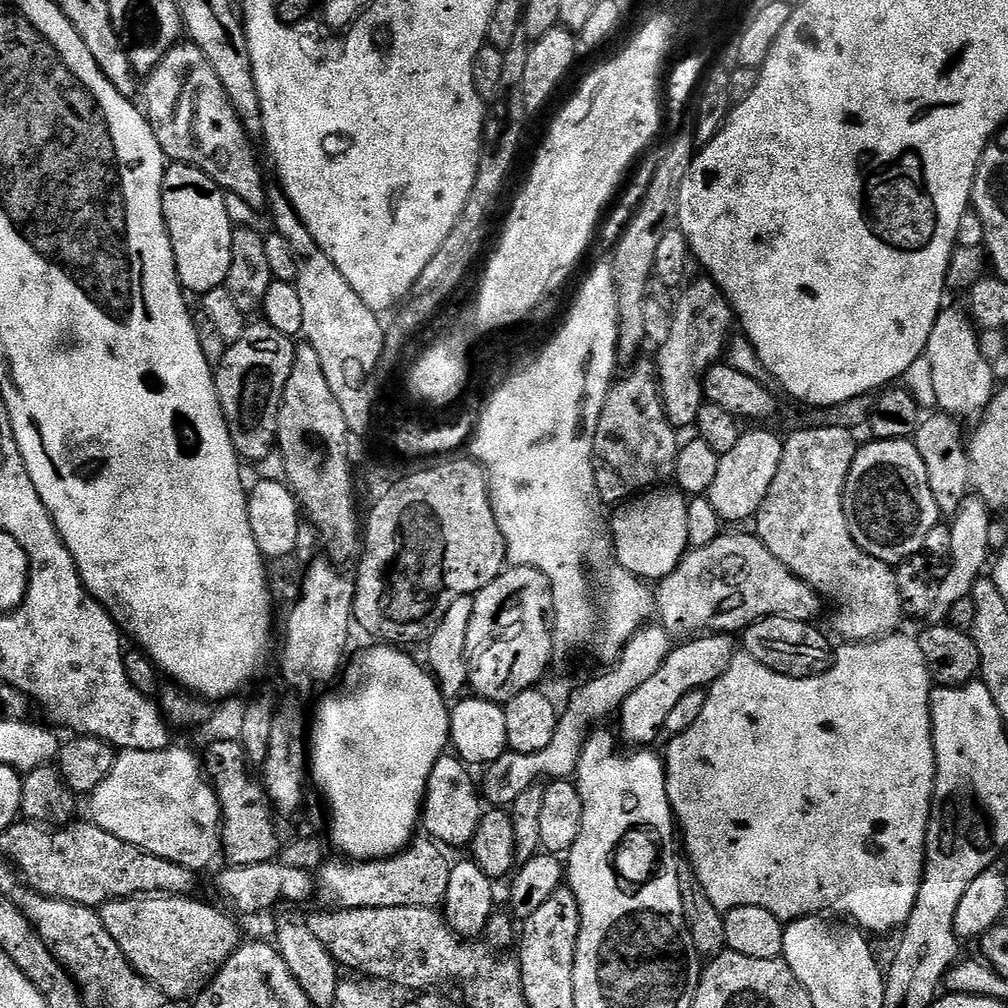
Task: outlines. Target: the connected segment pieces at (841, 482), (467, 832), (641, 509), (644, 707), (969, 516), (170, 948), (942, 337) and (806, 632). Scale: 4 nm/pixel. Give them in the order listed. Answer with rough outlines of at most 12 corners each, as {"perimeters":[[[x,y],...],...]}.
{"perimeters":[[[800,428],[754,517],[832,603],[844,642],[902,621],[895,567],[863,552],[844,487],[858,443]],[[445,754],[431,768],[422,828],[467,847],[484,813],[471,769]],[[661,486],[612,516],[615,563],[659,582],[689,551],[688,500]],[[724,634],[680,645],[618,713],[628,746],[652,746],[676,703],[732,665]],[[978,496],[950,520],[948,573],[927,619],[947,621],[989,567],[993,515]],[[192,896],[99,909],[133,970],[177,1002],[242,943]],[[945,307],[926,355],[936,408],[979,417],[997,391],[967,311]],[[767,616],[742,648],[792,680],[831,668],[833,645],[807,620]]]}

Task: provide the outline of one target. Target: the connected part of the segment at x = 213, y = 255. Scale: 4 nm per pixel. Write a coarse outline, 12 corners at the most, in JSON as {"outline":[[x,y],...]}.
{"outline":[[201,168],[162,182],[180,286],[228,283],[234,223]]}

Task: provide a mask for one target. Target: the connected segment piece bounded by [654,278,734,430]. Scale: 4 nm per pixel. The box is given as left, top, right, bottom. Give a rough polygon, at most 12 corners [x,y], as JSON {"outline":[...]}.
{"outline":[[710,278],[676,296],[654,356],[668,421],[691,429],[732,306]]}

